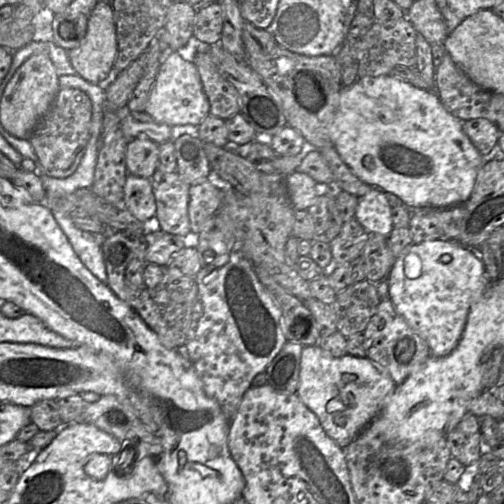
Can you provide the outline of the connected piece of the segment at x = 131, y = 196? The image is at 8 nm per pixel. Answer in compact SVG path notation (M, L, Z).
M127 175L124 185L124 207L143 223L155 217L156 201L150 179Z

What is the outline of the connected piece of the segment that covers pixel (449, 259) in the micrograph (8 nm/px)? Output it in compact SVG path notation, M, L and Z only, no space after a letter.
M446 238L412 243L396 258L387 277L389 298L398 314L426 342L434 357L445 357L457 347L471 306L489 286L477 252L479 249Z

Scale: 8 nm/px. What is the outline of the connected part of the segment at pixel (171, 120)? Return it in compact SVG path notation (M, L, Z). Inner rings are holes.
M178 51L164 55L144 112L157 122L165 123L171 127L197 127L209 115L209 109L209 101L204 93L196 65L192 61L183 59Z

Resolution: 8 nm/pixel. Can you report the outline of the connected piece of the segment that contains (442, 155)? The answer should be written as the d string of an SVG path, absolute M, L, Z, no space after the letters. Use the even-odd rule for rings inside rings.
M389 74L365 76L341 89L329 136L343 161L363 182L395 194L408 209L447 208L465 204L483 166L482 154L464 132L463 122L445 107L434 89L418 88Z

